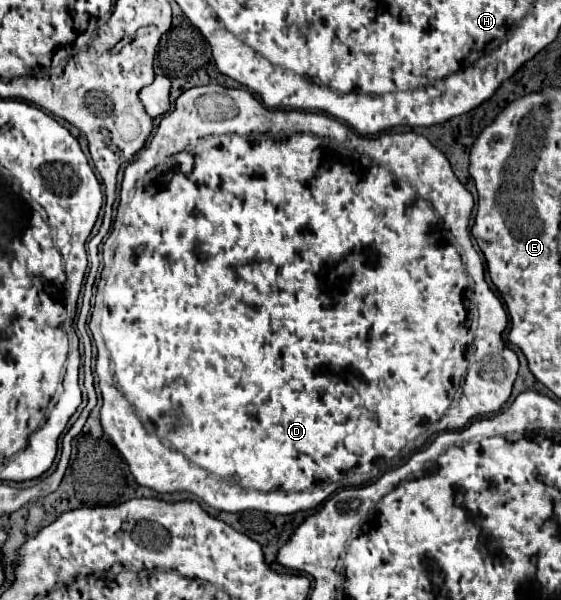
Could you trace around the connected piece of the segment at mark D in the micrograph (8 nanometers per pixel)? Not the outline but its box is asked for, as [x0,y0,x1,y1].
[89,85,519,515]

